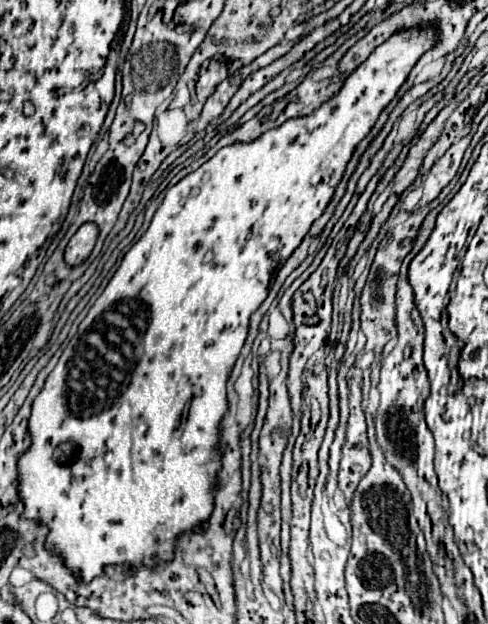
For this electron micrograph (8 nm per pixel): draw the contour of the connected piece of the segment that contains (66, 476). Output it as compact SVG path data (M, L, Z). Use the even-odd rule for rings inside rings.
M406 30L394 34L390 40L386 40L382 46L378 46L370 58L344 82L342 90L324 102L318 110L304 118L292 118L284 122L282 126L264 132L258 140L248 142L248 144L232 144L222 150L208 162L204 162L198 170L182 178L176 186L172 186L160 208L156 210L148 230L140 236L140 240L126 252L122 258L120 268L100 294L100 298L94 302L86 318L80 322L78 332L74 338L68 342L66 350L62 352L56 368L50 372L42 392L36 396L32 404L32 416L28 422L30 436L32 436L32 446L20 456L18 460L18 472L20 472L20 496L24 500L24 518L36 518L38 522L44 522L50 526L50 536L46 540L48 548L56 548L64 560L66 566L76 570L84 582L90 582L92 578L102 574L102 566L106 564L122 564L128 562L132 564L130 572L136 570L140 564L154 566L156 562L162 560L172 560L172 548L176 542L176 536L180 532L186 532L194 528L200 520L206 520L212 512L212 496L210 484L214 482L214 476L220 468L220 456L218 456L218 422L228 410L226 402L226 380L228 372L232 370L242 344L248 334L248 320L250 314L262 304L262 300L268 294L270 278L276 272L278 264L284 262L294 248L302 242L304 234L308 232L310 224L324 212L326 204L330 202L342 174L346 168L346 162L350 160L356 144L370 132L374 126L378 114L386 108L386 104L396 96L398 88L404 84L408 78L408 72L416 64L416 60L434 44L434 30ZM114 354L122 354L124 360L124 370L114 366L114 360L108 360ZM64 442L74 442L78 446L78 456L74 462L70 462L70 468L60 468L60 464L54 460L54 452L60 444Z

